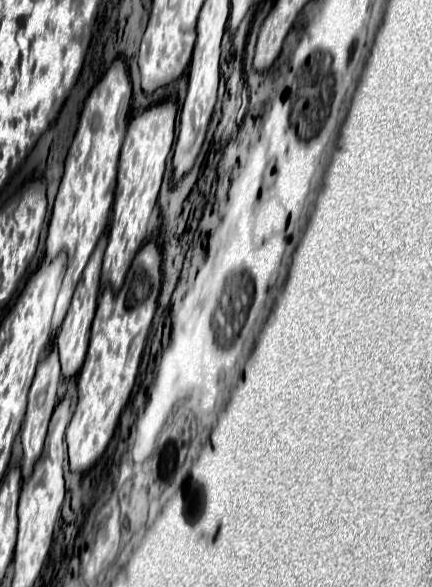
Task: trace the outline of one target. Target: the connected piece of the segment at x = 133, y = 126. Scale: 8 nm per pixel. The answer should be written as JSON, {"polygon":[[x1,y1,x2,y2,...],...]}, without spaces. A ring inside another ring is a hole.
{"polygon":[[164,100,160,104,148,106,142,114,132,116,128,122,126,138,118,160,118,186,116,186,112,222,108,232,108,248,102,264,102,284,110,286,114,292,118,292,118,288,122,286,128,266,146,238,148,218,152,208,156,206,166,158,174,142,176,110,178,106,174,100]]}

